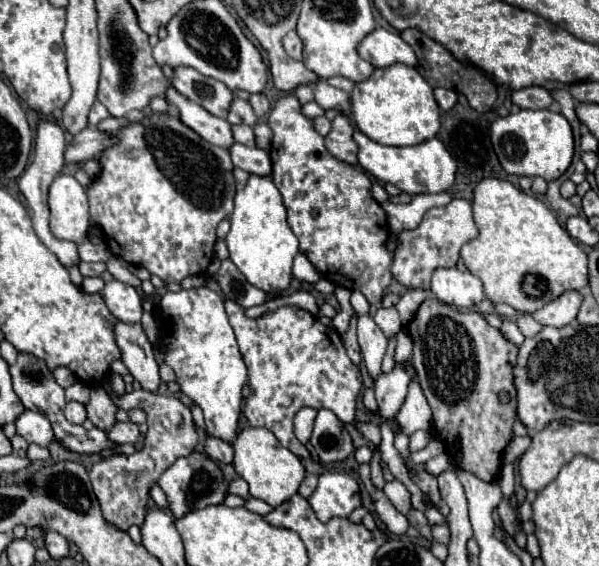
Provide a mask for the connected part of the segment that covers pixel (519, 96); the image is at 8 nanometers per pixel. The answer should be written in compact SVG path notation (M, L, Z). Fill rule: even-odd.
M525 87L525 89L513 91L511 99L521 109L547 109L555 101L551 93L543 87Z

